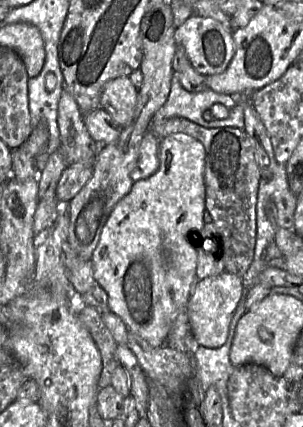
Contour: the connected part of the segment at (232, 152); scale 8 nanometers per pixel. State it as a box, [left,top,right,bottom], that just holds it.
[148,117,261,277]

